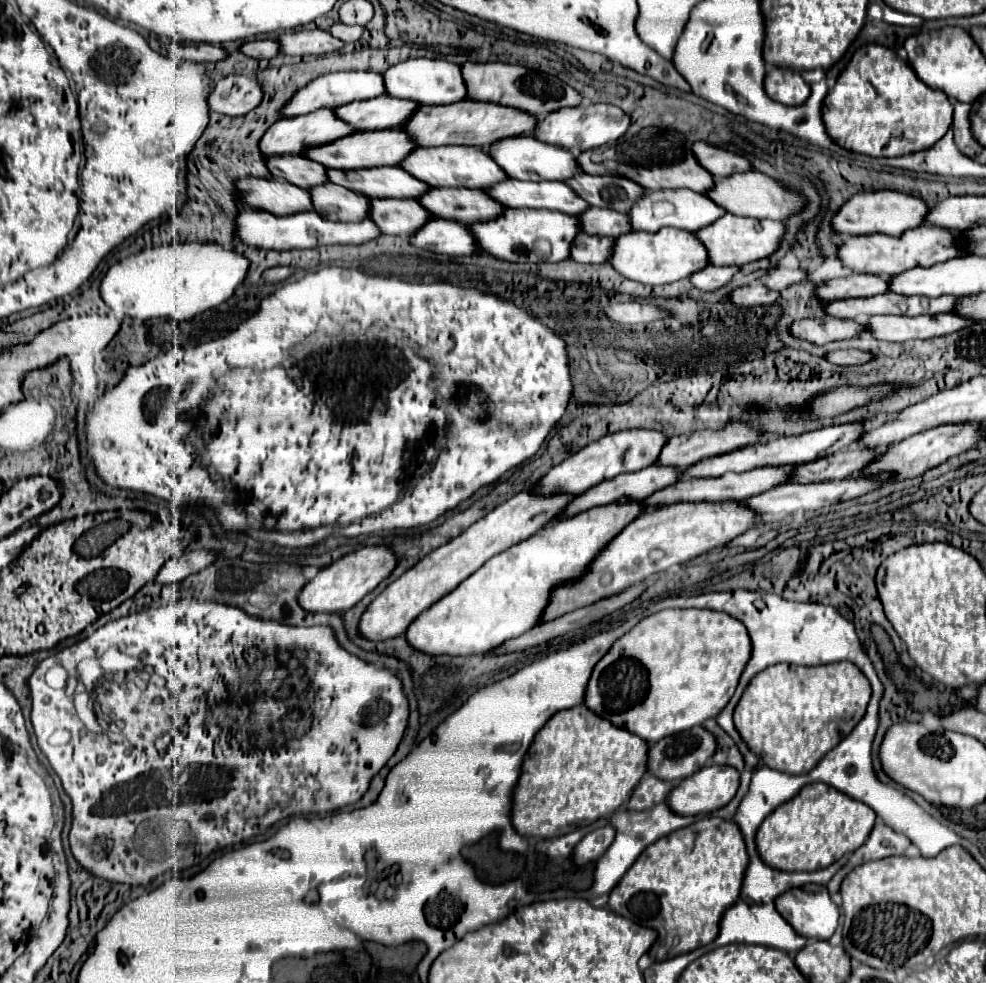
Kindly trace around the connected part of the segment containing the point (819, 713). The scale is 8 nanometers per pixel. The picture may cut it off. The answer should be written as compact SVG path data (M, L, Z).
M851 662L827 666L775 664L759 672L735 708L735 728L767 764L787 774L807 774L863 718L871 684Z

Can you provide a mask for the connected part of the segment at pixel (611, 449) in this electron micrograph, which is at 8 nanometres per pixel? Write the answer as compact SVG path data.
M631 428L631 430L619 430L615 434L607 434L601 440L581 448L555 468L551 468L539 482L541 494L553 494L553 492L567 492L567 494L583 494L595 484L615 478L623 472L637 472L641 468L647 468L659 460L661 448L667 444L667 436L659 430L645 430L645 428Z

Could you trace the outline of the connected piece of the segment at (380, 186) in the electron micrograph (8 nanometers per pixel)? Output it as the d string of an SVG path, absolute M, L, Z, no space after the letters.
M379 166L367 170L327 170L333 184L363 192L371 198L419 198L431 190L423 180L415 180L401 166Z

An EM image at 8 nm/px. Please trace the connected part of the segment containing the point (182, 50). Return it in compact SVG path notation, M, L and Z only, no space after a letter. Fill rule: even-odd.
M169 44L171 56L173 58L185 58L193 62L219 62L227 58L227 52L221 46L211 46L211 44L191 44L191 46L179 46L179 44Z

